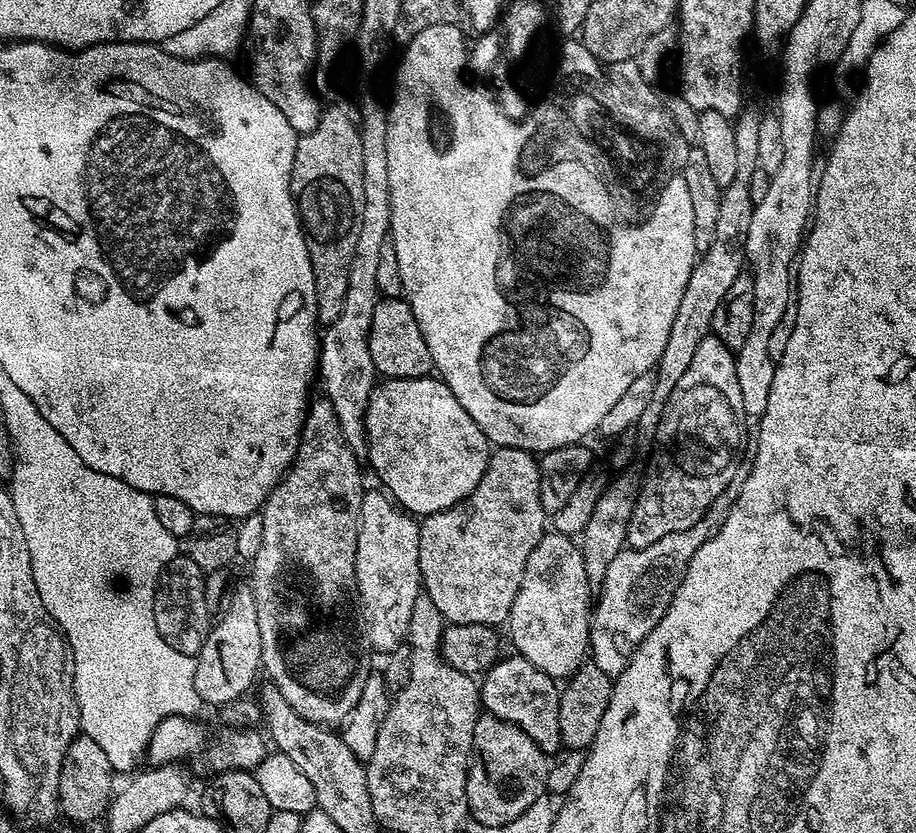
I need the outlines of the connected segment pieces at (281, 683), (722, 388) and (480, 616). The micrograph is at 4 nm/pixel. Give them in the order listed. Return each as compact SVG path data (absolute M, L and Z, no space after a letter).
M321 398L317 404L315 401L305 415L300 447L296 450L296 457L292 459L292 467L280 477L280 481L264 501L263 509L259 513L262 518L262 546L257 556L250 561L250 567L252 567L250 587L254 594L254 602L258 606L258 631L262 633L263 671L266 676L268 672L267 679L275 684L278 690L282 690L282 698L286 698L286 702L294 706L294 710L301 718L325 726L343 725L354 710L354 706L358 706L358 698L362 698L362 688L366 686L366 678L370 671L368 660L364 657L365 645L362 643L362 637L366 629L362 623L362 609L358 603L356 591L356 551L360 529L360 507L366 491L364 476L360 473L360 464L361 461L344 440L344 431L338 422L338 414L334 412L332 401L327 398Z
M714 335L702 338L694 359L686 374L674 386L664 407L662 422L658 426L656 446L651 453L652 469L640 485L640 497L630 520L627 547L645 548L658 538L666 538L676 532L685 532L706 514L706 510L725 490L728 483L737 479L736 467L740 464L740 443L744 440L746 425L742 410L742 389L738 386L736 358L733 349L727 348Z
M497 447L489 455L488 465L475 490L454 506L423 517L419 526L418 562L422 588L434 606L438 606L445 621L448 624L503 625L522 586L530 554L546 534L546 513L540 497L539 459L521 448Z

